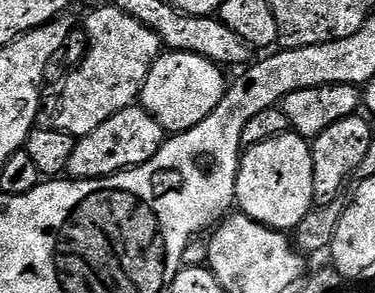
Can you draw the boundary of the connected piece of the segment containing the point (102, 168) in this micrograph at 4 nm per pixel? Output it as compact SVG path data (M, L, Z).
M140 104L128 106L115 112L111 120L99 124L95 132L87 132L87 136L77 139L75 152L71 152L71 160L67 160L65 174L70 178L106 178L120 170L142 166L159 152L166 137L163 127Z

